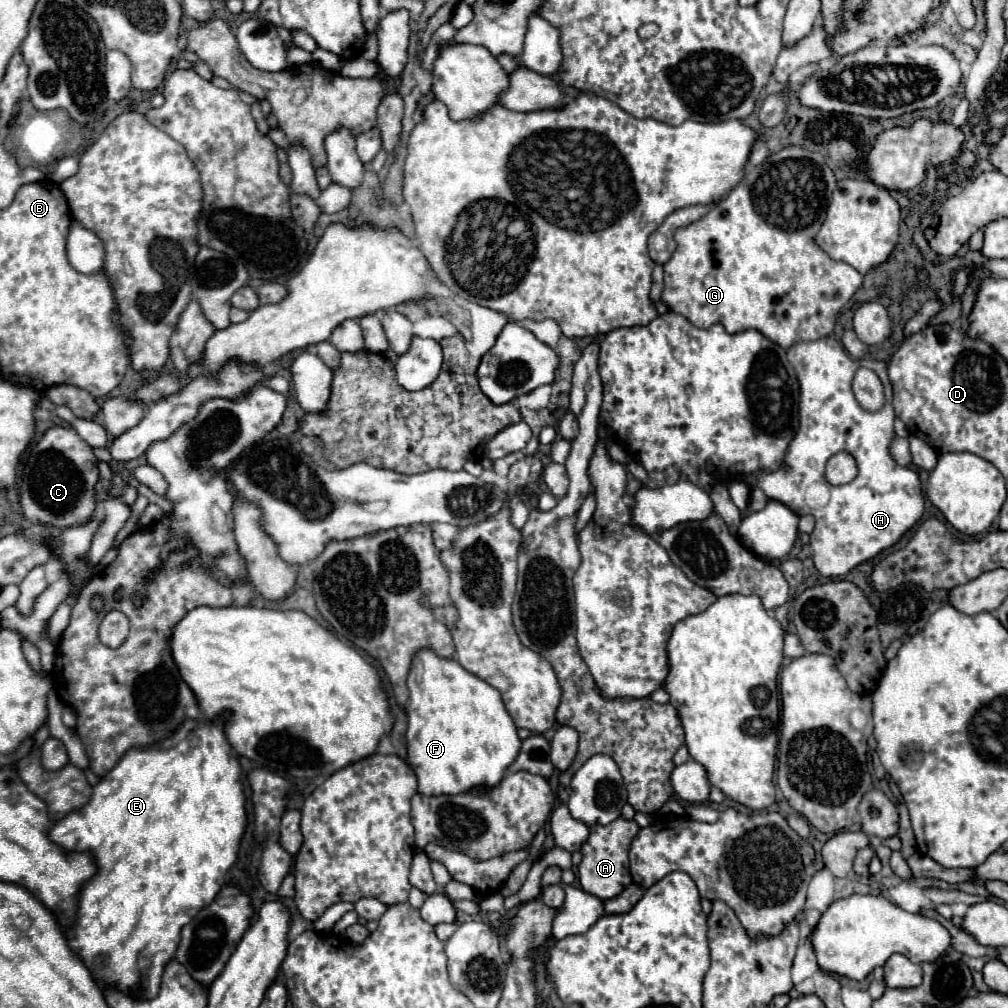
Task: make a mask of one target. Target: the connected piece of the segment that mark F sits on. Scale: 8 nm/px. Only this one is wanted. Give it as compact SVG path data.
M421 648L413 656L407 686L409 686L407 762L413 766L419 778L419 792L427 796L459 794L479 784L485 784L487 788L499 784L499 780L505 776L507 766L517 758L521 746L521 738L517 736L517 728L503 706L499 690L495 690L491 684L483 682L475 674L467 672L453 658L441 658L431 648Z

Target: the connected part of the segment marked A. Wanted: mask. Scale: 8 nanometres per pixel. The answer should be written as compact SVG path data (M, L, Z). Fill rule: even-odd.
M617 818L615 822L607 824L607 826L591 826L589 828L589 838L587 842L581 846L581 854L583 860L579 864L579 882L581 888L601 900L609 900L615 894L619 894L619 890L623 890L623 886L629 886L631 874L629 874L629 846L631 840L635 838L639 826L635 820L625 820L625 818Z

